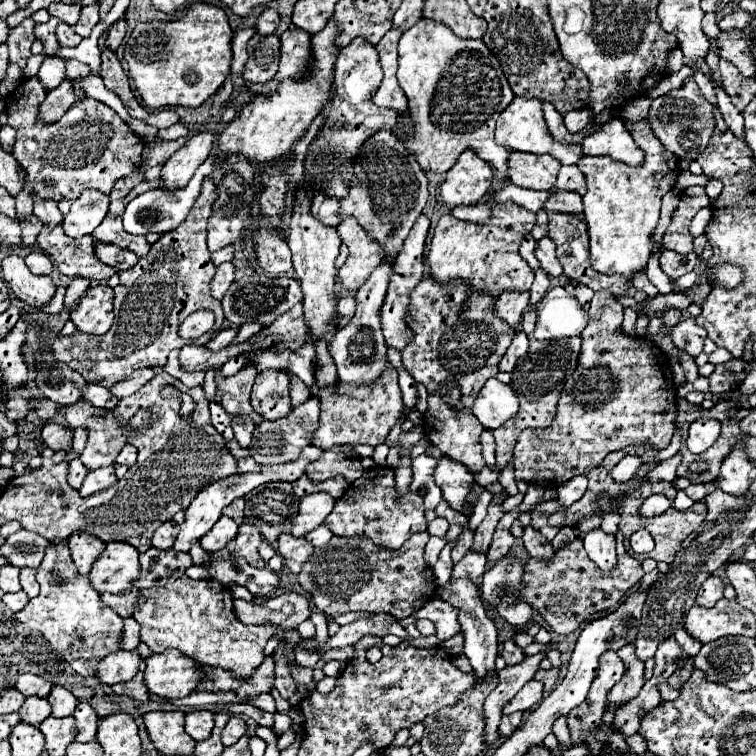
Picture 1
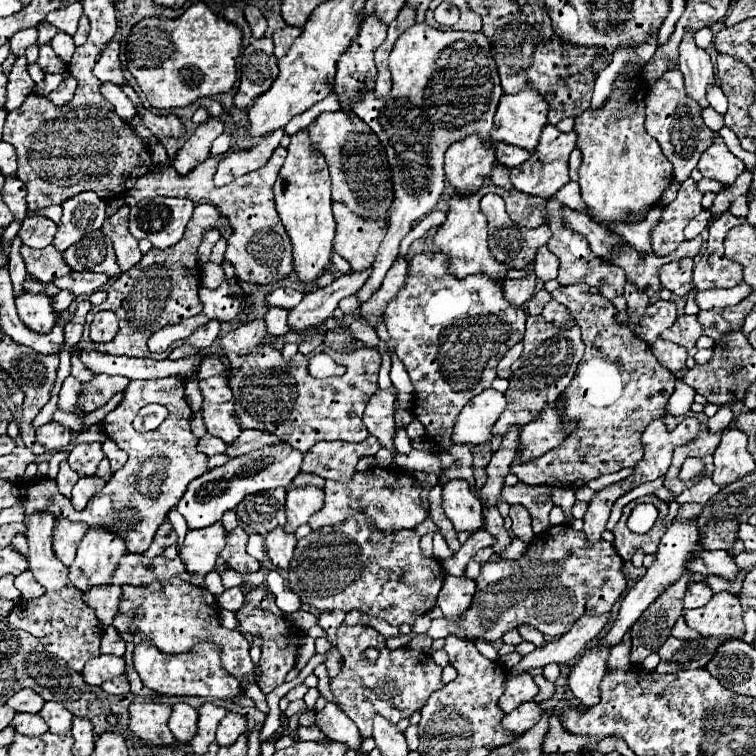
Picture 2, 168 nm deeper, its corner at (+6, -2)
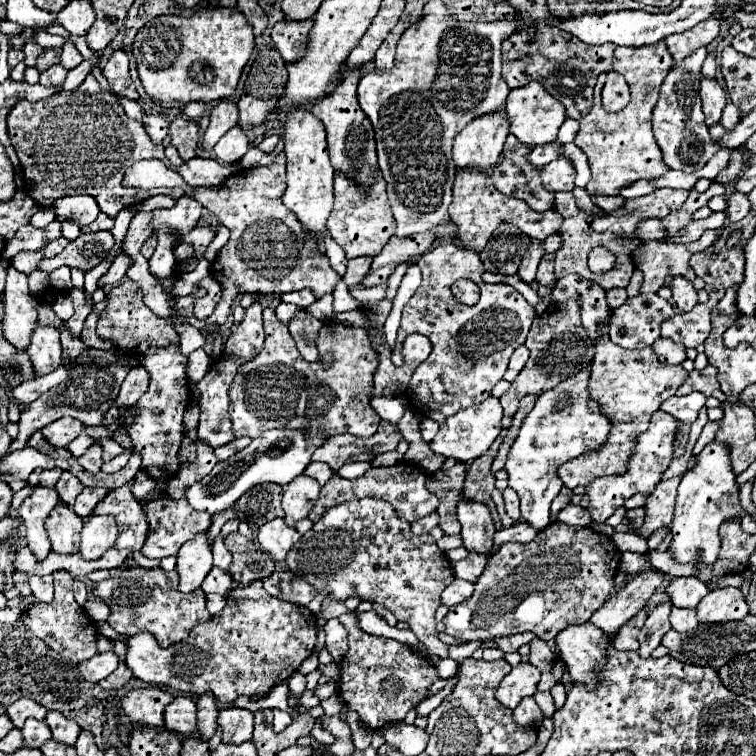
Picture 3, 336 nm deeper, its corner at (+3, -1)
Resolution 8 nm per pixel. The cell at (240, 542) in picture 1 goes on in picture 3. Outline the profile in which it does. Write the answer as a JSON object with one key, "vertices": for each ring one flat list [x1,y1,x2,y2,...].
{"vertices":[[231,532,225,536,225,546,233,554,233,564,231,564,231,578,239,582,241,586,247,586,253,580,263,580,275,570,273,558,269,554,261,552,255,542,247,540,239,532]]}

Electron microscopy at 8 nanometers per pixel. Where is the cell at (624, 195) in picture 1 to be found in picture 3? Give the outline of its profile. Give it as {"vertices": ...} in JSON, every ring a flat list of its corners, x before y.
{"vertices":[[657,42,657,46,643,46,643,48,615,48,615,62,613,70,619,72,631,90,629,104,615,112,607,114,601,108,601,88,605,82,605,74,597,78,595,84,595,100,593,108,587,116,583,116,581,130,577,132,575,144,585,152,591,164,591,180,585,186,589,194,601,194,601,196,619,196,619,192,625,186,631,186,633,182,641,178,659,178,669,172,669,166,661,158,661,150,653,138,651,130,651,110,659,98,659,86,673,66,671,54,665,50,665,42]]}

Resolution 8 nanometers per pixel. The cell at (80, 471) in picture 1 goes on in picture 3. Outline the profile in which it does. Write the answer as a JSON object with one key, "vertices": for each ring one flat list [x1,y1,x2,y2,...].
{"vertices":[[65,470,65,472,61,474,61,478,59,478,59,482,55,484,55,490,59,492,59,498,61,498,65,504,69,504,69,506,73,506,77,494,79,494,83,488,85,488,85,486,83,486,69,470]]}

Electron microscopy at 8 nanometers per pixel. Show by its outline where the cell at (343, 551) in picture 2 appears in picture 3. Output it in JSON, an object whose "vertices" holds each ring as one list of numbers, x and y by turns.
{"vertices":[[361,498,343,502,327,510,319,522,293,546,287,558,287,566,293,574,305,578,317,592,329,592,335,600,345,602,351,596,359,596,365,602,381,604,395,614,399,622,407,622,417,634,427,654,447,658,447,644,435,636,435,610,441,606,441,592,453,582,453,570,447,556,437,548,431,534,415,536,407,522,401,522,387,502,377,498]]}

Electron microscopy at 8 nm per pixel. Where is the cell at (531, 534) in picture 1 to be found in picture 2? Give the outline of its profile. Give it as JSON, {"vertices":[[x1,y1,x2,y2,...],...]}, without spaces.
{"vertices":[[522,505,510,507,510,519,512,519,512,533,524,543,530,543,534,537,534,531,530,527,530,515]]}

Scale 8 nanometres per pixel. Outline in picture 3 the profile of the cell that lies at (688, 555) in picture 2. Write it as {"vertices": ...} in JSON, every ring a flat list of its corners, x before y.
{"vertices":[[719,442,707,444,699,454,697,466,691,468,679,484,675,516,671,522,671,544,669,554,679,564,713,564,719,556,719,526,737,516,747,514,739,504,739,486,735,484,735,474,729,470,729,452]]}

